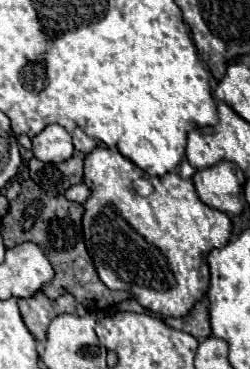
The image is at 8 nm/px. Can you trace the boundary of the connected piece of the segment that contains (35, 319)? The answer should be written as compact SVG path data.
M41 291L29 299L19 299L19 311L23 323L37 341L45 341L49 323L63 313L77 313L77 301L71 293L61 295L59 299L49 299Z

